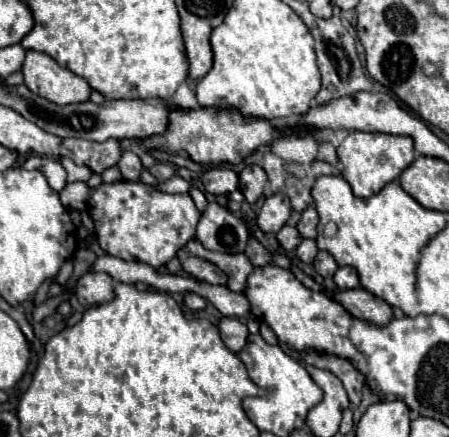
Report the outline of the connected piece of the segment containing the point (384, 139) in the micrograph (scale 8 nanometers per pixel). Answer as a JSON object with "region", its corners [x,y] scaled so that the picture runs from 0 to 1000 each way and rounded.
{"region":[[[784,300],[753,336],[753,364],[762,373],[762,405],[780,419],[793,451],[829,451],[837,446],[860,419],[882,414],[891,396],[922,368],[922,323],[895,309],[864,309],[864,304],[815,304],[815,300]]]}

